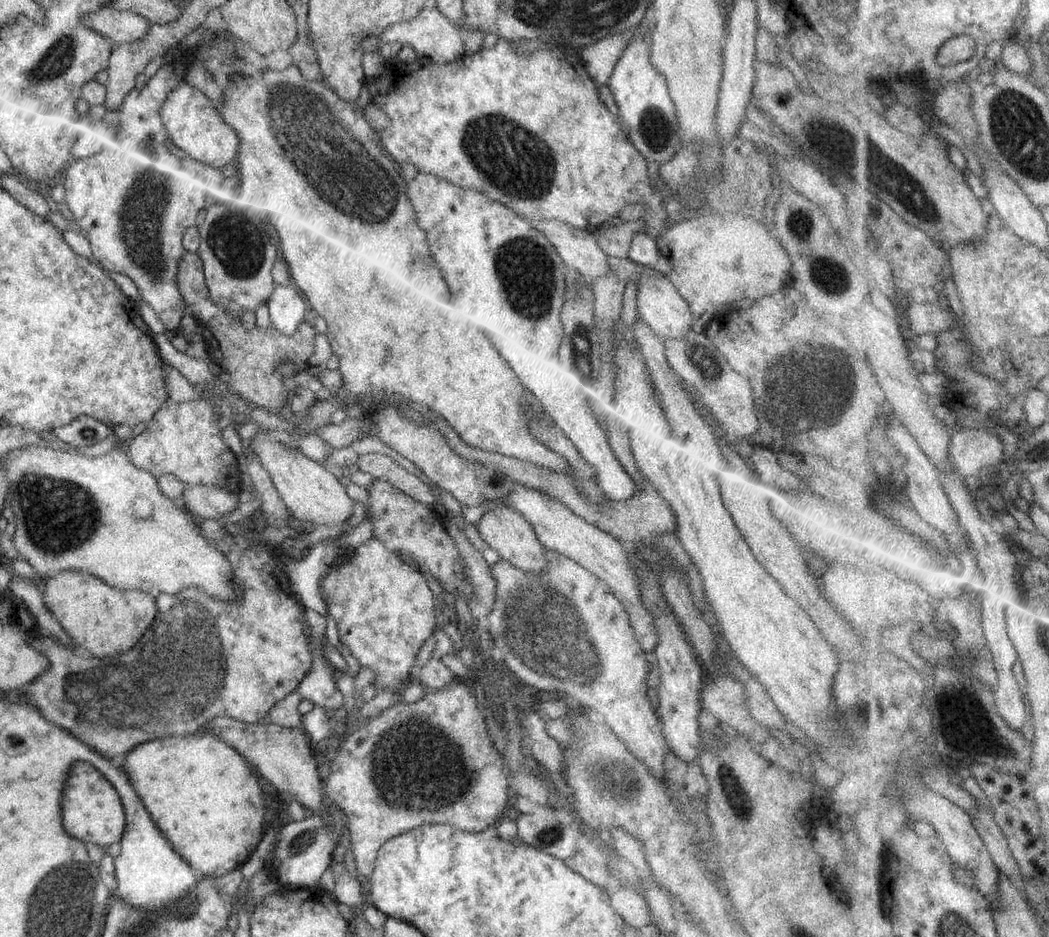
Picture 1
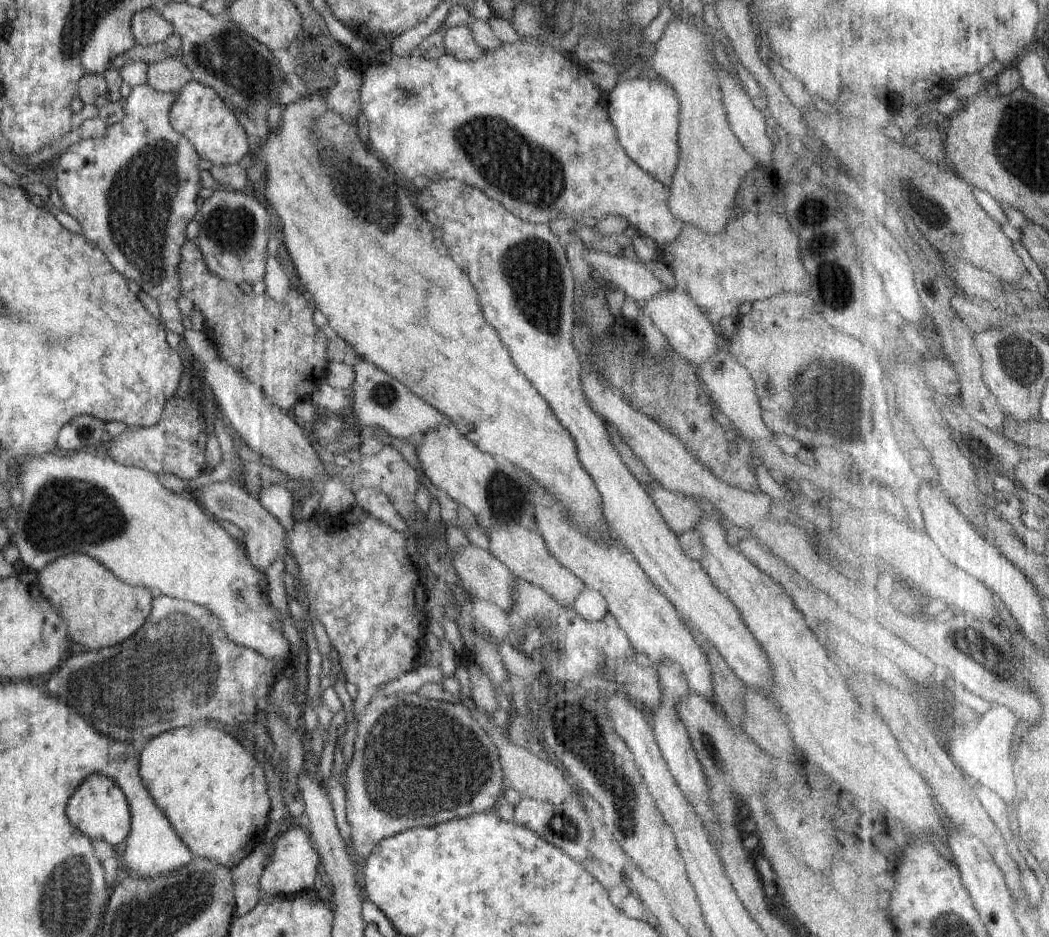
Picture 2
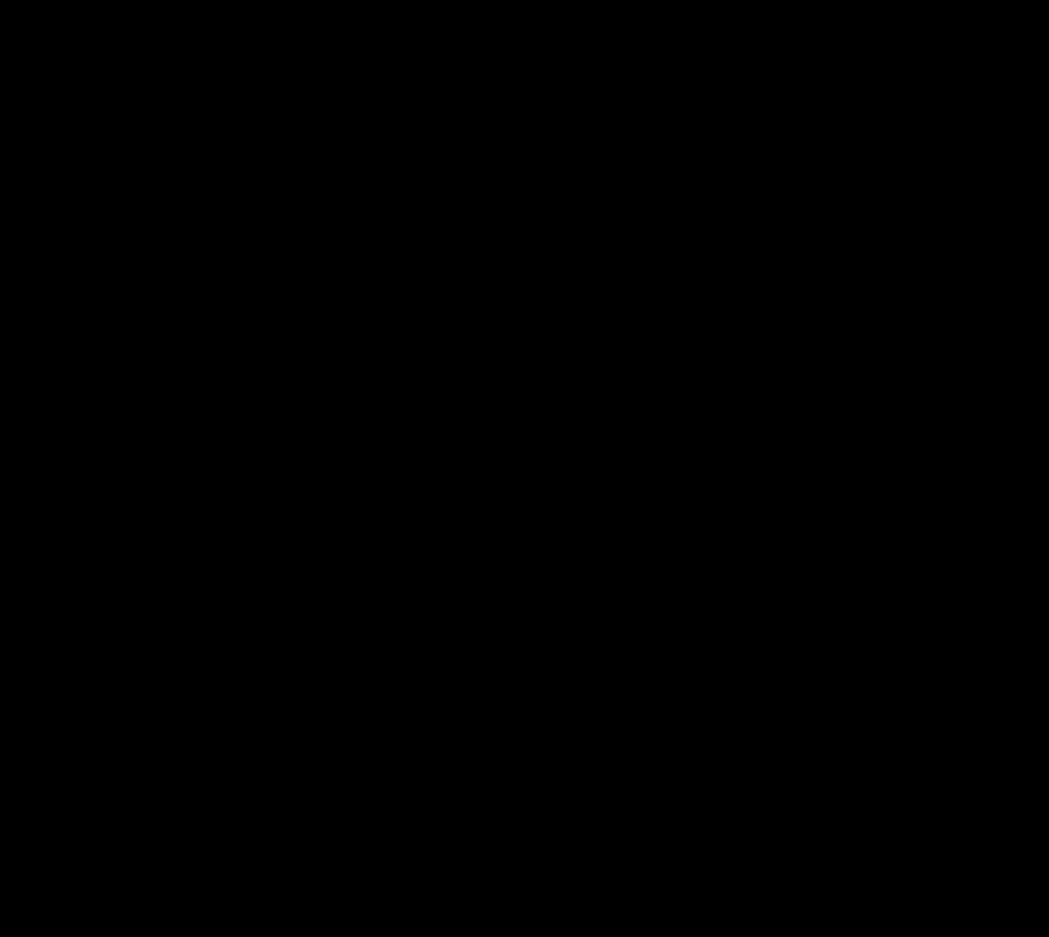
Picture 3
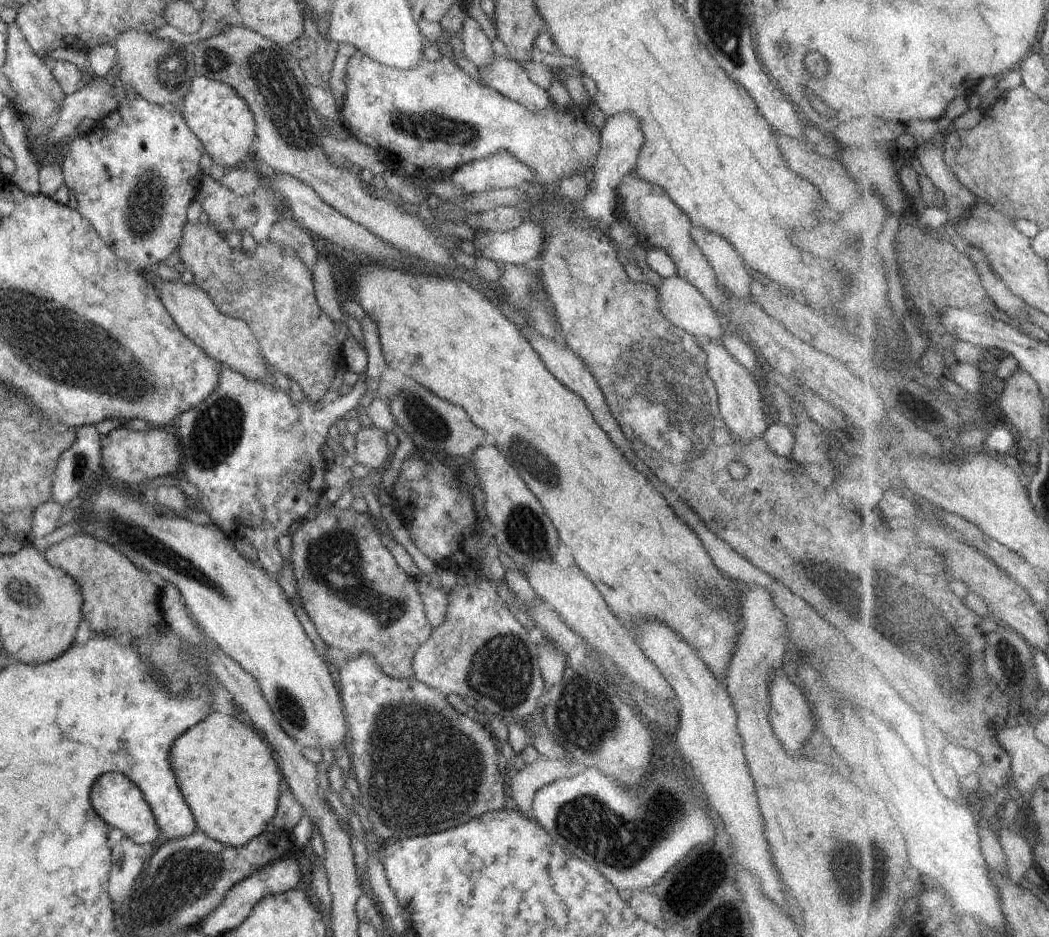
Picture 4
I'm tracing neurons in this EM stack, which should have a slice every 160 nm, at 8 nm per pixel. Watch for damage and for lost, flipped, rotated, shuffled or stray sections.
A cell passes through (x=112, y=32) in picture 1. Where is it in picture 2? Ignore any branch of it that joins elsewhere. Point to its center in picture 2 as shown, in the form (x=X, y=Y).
(x=149, y=27)

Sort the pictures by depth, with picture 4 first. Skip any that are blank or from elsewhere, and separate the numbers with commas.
4, 2, 1

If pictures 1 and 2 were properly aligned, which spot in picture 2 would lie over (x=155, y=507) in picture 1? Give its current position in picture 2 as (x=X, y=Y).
(x=150, y=504)

